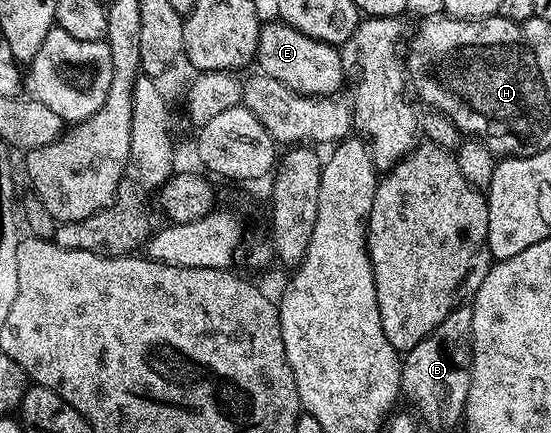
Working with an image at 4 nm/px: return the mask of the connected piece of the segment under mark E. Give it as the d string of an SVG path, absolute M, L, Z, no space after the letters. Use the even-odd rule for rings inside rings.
M261 23L255 59L255 63L260 64L259 71L304 96L330 96L339 93L340 87L346 84L339 47L310 38L302 34L302 30L289 24L275 23Z

